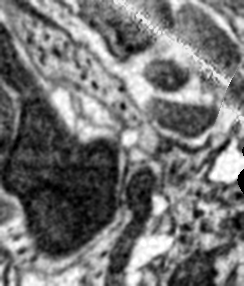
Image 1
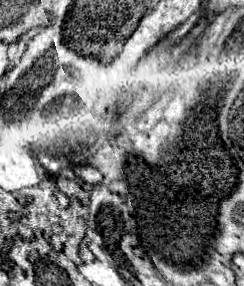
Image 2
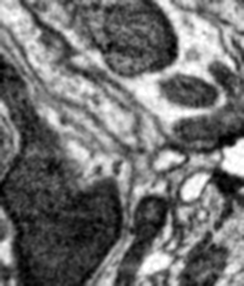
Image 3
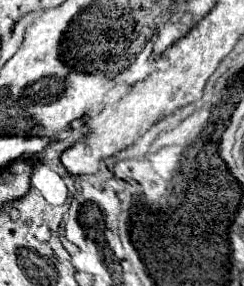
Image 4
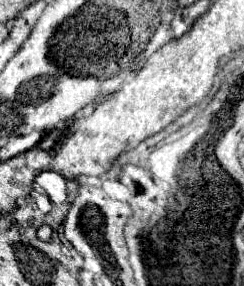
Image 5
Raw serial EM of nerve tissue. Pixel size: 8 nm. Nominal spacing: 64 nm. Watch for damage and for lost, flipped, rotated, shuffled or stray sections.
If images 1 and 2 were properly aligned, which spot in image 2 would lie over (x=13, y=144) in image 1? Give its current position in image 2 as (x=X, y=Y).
(x=224, y=145)

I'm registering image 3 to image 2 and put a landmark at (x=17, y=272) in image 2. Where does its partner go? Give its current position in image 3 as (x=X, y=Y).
(x=240, y=260)

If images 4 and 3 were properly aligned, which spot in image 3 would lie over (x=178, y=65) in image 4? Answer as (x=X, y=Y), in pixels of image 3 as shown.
(x=65, y=65)

